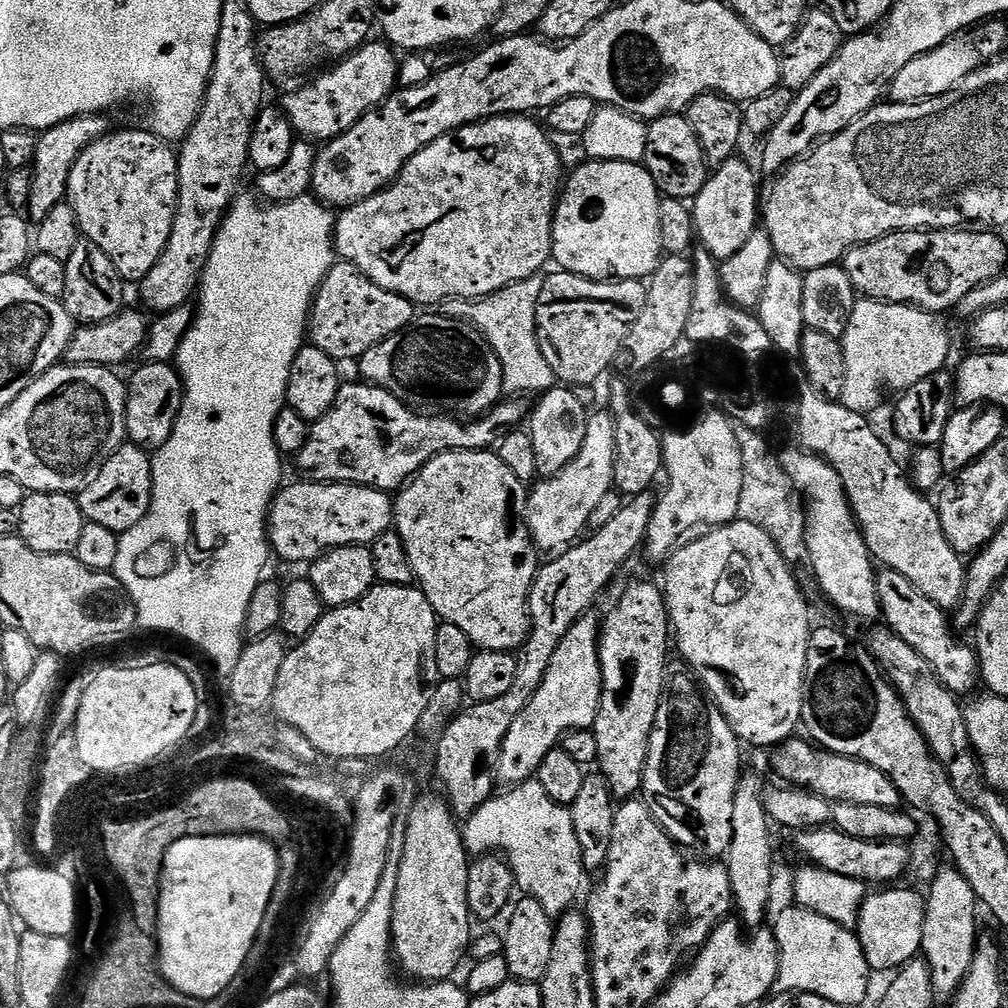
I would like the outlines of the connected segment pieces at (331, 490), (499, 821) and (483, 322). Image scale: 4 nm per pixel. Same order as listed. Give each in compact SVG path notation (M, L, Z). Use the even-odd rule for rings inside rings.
M303 482L281 487L272 500L272 509L268 512L268 543L271 551L292 564L303 565L317 560L319 556L332 548L341 548L347 544L371 545L373 540L389 531L394 524L394 500L387 492L378 488L367 488L365 484L318 484Z
M533 778L523 784L505 787L504 792L489 795L476 811L467 817L463 825L464 847L472 854L502 854L521 893L540 900L543 910L553 918L559 918L573 907L576 895L580 892L580 883L586 879L582 866L582 850L578 850L578 834L574 834L574 822L571 811L565 805L554 802L546 790L542 790L540 781Z
M537 274L517 284L506 286L492 296L471 300L445 300L442 312L445 316L454 316L458 320L467 320L482 335L492 341L492 348L498 354L504 371L504 391L508 394L543 394L557 383L550 362L542 358L536 333L536 307L542 294L544 276ZM520 336L520 340L512 340Z

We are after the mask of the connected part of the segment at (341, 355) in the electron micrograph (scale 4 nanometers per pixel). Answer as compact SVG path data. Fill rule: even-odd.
M336 262L321 282L316 299L312 302L308 321L310 344L322 350L322 354L330 354L330 358L338 362L356 362L362 354L366 354L366 350L370 350L370 346L378 346L405 328L417 315L412 301L402 298L402 294L394 294L378 286L352 264Z

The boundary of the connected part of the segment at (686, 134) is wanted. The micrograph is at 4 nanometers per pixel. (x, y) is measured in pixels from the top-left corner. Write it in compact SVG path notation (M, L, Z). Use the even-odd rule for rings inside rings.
M684 114L660 116L648 124L646 154L642 163L654 178L657 188L669 200L691 201L702 190L710 175L710 165L704 157L702 142L698 142L698 134L694 134L694 126L690 126Z

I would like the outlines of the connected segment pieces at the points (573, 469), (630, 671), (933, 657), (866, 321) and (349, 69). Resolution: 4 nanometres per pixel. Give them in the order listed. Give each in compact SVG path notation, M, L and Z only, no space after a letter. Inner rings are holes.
M606 410L591 413L587 420L585 441L573 462L568 463L558 474L539 479L527 495L524 518L532 540L541 551L563 549L581 537L595 507L613 489L615 456L612 414Z
M636 580L633 584L628 584L624 588L624 593L616 600L616 605L609 610L608 613L603 613L602 616L602 631L600 633L600 673L602 674L602 686L600 687L600 705L598 706L598 714L596 715L596 720L592 723L590 731L596 735L596 741L598 742L598 758L596 759L596 764L598 765L599 775L606 778L606 782L610 786L613 797L616 798L632 798L641 791L643 782L644 782L644 771L646 770L646 758L648 757L648 747L650 746L650 734L654 730L654 718L658 718L658 706L660 705L660 699L664 697L666 691L666 681L670 675L670 667L668 668L668 648L670 652L670 621L668 618L668 605L664 602L664 594L659 583L651 584L648 580Z
M881 571L876 577L876 585L880 595L880 610L887 627L896 632L902 642L914 646L914 650L918 650L918 654L922 654L926 662L930 662L941 684L957 694L974 691L976 684L978 688L981 683L980 662L975 647L968 645L967 648L962 641L956 640L957 633L949 617L948 620L944 617L947 616L945 609L930 602L930 598L926 598L926 594L922 594L922 590L918 590L918 586L910 582L910 578L902 578L902 574L897 572Z
M857 299L854 314L850 314L850 326L842 337L844 357L846 358L846 386L842 386L839 403L851 412L872 414L872 411L884 400L887 392L900 394L915 383L930 378L930 374L945 371L948 351L952 340L948 337L948 328L935 312L926 312L923 308L913 308L911 304L888 304L884 300Z
M369 42L362 45L358 51L351 52L349 56L343 57L324 70L329 72L321 71L304 82L309 84L301 83L297 92L290 93L282 101L288 120L301 137L312 142L333 140L334 137L350 130L350 126L354 126L354 122L358 122L358 118L365 116L369 110L379 108L387 96L397 91L397 53L387 43L379 43Z

